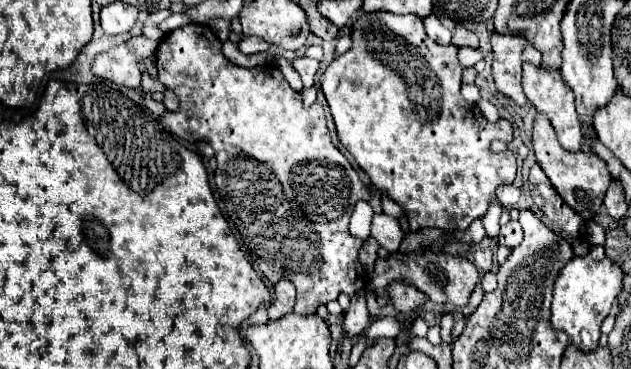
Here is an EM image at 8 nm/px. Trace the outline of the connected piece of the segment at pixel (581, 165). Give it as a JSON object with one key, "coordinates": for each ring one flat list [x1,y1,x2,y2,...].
{"coordinates":[[540,112,534,118,532,146,534,146,534,152,536,152,538,164,542,166,542,170,546,172,550,182,554,184,554,188,560,192,564,202,568,206,572,206,584,218,596,216,600,212,600,206,602,206,604,194,608,190,608,184,612,180,606,162,594,152,580,152,580,150,564,152,564,148,560,148,560,142,556,140,556,132,552,132,552,126,548,124,548,118,540,116]]}

